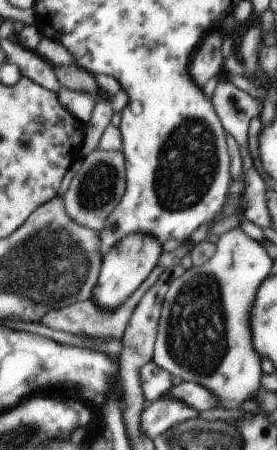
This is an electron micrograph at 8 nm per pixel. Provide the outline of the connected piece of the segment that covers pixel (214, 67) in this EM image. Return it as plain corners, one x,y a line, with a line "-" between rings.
213,30
203,40
203,46
195,52
195,58
191,60
191,78
203,86
211,76
215,76
221,68
221,34
219,30

